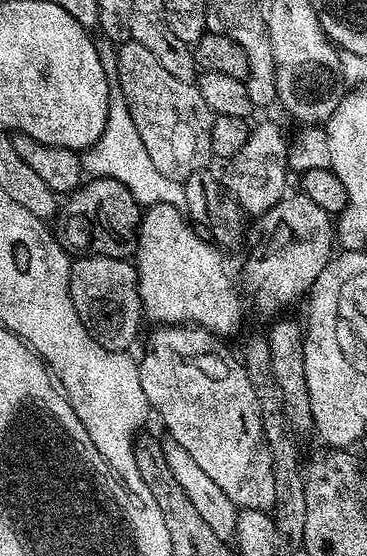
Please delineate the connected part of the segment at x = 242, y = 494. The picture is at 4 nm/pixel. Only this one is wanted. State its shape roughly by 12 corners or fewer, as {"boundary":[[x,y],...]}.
{"boundary":[[201,326],[137,361],[165,431],[239,509],[270,512],[273,462],[243,365]]}

